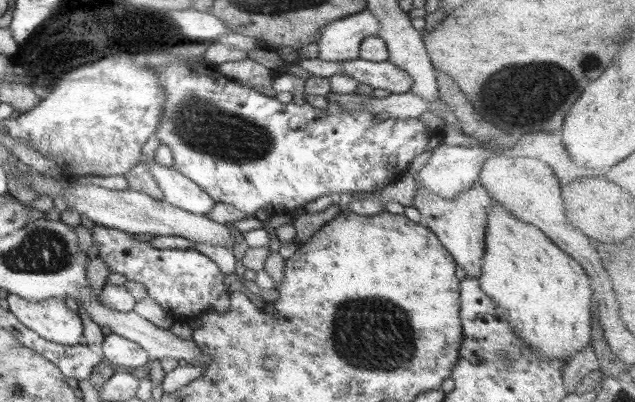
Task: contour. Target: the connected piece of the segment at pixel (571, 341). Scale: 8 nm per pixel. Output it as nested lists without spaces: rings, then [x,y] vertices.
[[[495,198],[491,206],[480,288],[507,314],[515,336],[539,359],[570,359],[592,345],[589,276],[539,228],[512,216]]]

